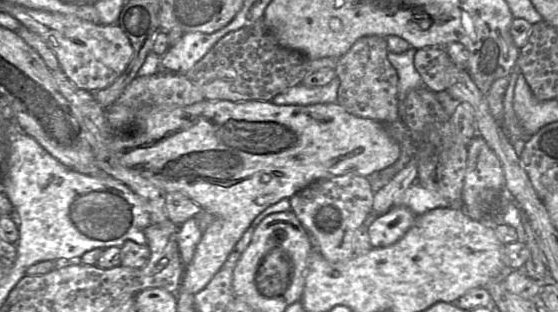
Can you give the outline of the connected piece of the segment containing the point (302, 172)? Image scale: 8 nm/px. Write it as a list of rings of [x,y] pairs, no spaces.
[[[204,99],[193,105],[178,108],[146,106],[140,109],[131,109],[123,105],[112,104],[106,109],[106,116],[112,133],[112,140],[114,141],[114,152],[121,164],[138,170],[147,180],[163,189],[166,193],[180,192],[186,195],[197,203],[202,210],[211,213],[215,217],[214,222],[202,233],[192,261],[184,267],[180,288],[191,294],[201,291],[210,282],[223,266],[236,243],[250,227],[255,217],[266,208],[282,199],[290,199],[296,193],[322,179],[346,174],[369,177],[373,173],[393,165],[399,159],[401,152],[400,143],[392,136],[387,125],[372,119],[355,116],[347,112],[338,102],[314,105],[275,105],[271,101],[231,102]]]

